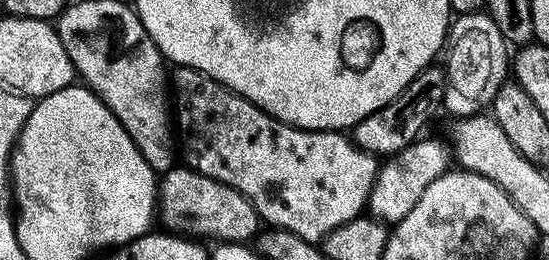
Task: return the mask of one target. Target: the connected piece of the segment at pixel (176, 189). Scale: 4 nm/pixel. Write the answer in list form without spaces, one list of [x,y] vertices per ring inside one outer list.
[[[173,166],[168,172],[163,173],[158,184],[158,216],[164,219],[165,229],[176,234],[183,234],[188,238],[201,238],[223,242],[225,244],[244,244],[261,231],[262,221],[246,197],[238,190],[218,182],[214,178],[206,178],[206,174],[198,174],[194,169],[187,166]]]

